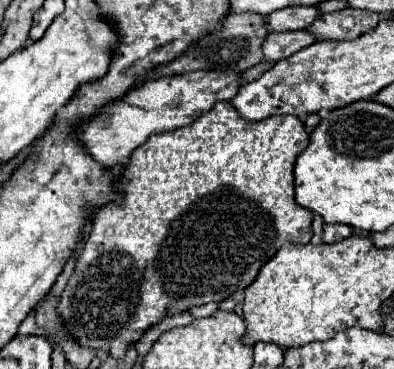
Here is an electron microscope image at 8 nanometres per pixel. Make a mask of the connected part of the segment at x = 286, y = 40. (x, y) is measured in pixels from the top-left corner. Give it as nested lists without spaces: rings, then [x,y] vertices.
[[[286,31],[286,33],[268,33],[264,45],[262,45],[262,53],[264,53],[264,61],[270,63],[278,63],[280,59],[286,59],[290,55],[294,55],[296,51],[308,47],[314,43],[314,37],[306,31]]]

